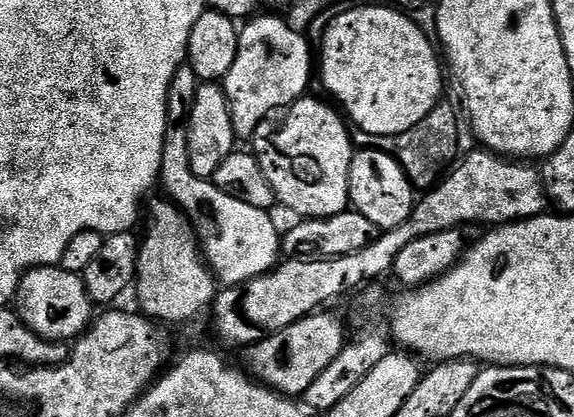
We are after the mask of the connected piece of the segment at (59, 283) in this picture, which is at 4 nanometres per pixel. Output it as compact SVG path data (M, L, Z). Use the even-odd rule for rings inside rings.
M38 266L22 275L16 295L16 312L32 332L50 342L77 339L92 321L92 303L86 295L81 277L57 266Z

